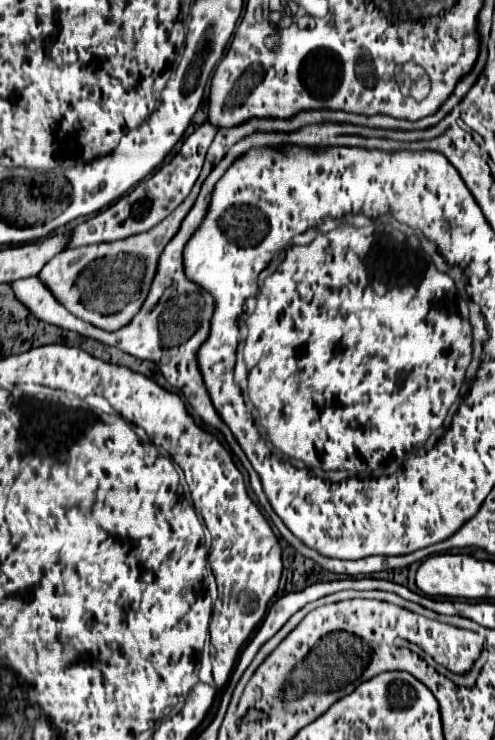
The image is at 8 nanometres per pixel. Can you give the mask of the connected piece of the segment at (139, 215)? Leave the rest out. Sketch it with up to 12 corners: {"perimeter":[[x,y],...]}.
{"perimeter":[[217,130],[79,224],[69,248],[151,230],[191,192]]}

